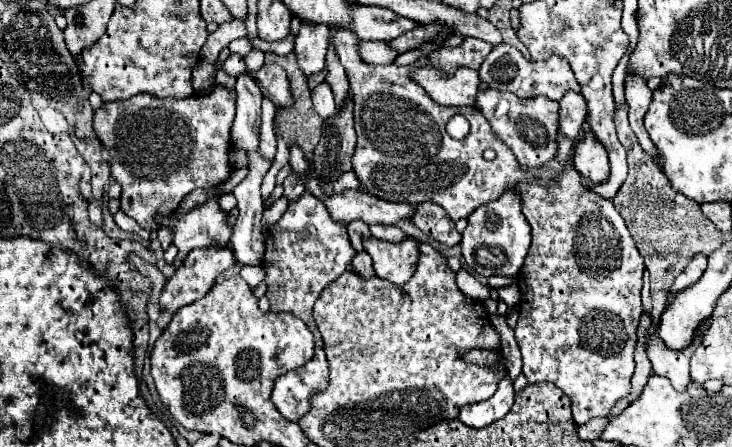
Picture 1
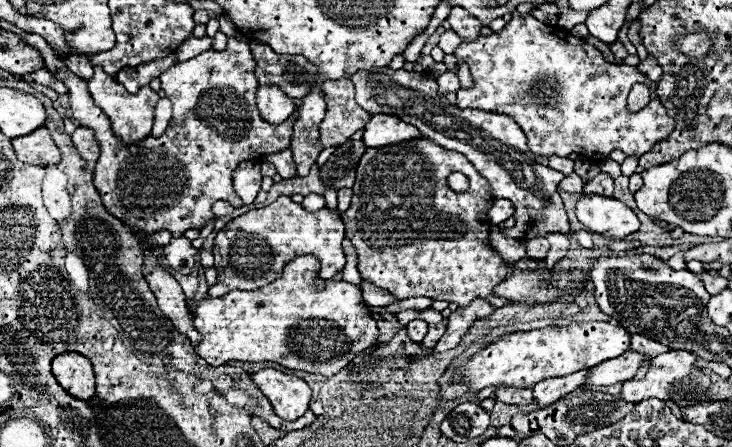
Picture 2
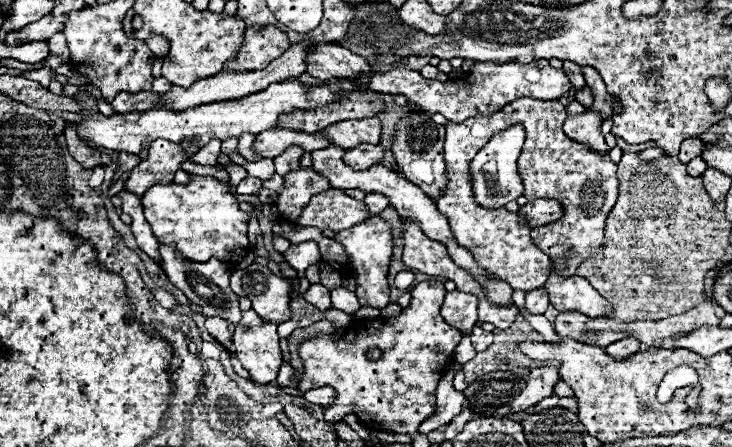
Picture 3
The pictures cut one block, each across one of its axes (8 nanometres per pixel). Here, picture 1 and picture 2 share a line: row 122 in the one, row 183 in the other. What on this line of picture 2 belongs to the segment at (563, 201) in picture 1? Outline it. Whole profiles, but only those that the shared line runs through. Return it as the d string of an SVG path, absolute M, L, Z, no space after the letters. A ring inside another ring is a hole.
M416 138L412 142L400 142L396 146L380 146L368 148L358 162L354 196L350 208L342 214L342 222L346 226L346 236L352 240L358 254L358 272L364 280L386 288L396 300L412 298L412 296L428 296L432 300L456 302L458 306L468 306L472 298L488 298L492 306L512 304L504 298L496 298L492 294L492 286L504 282L508 270L552 270L570 250L570 242L564 234L549 234L547 239L551 251L544 262L535 262L524 258L514 266L504 264L504 258L490 246L490 222L488 210L494 202L488 180L476 174L474 166L458 152L444 150L428 138ZM462 172L470 180L470 188L466 192L452 192L446 184L448 174Z

